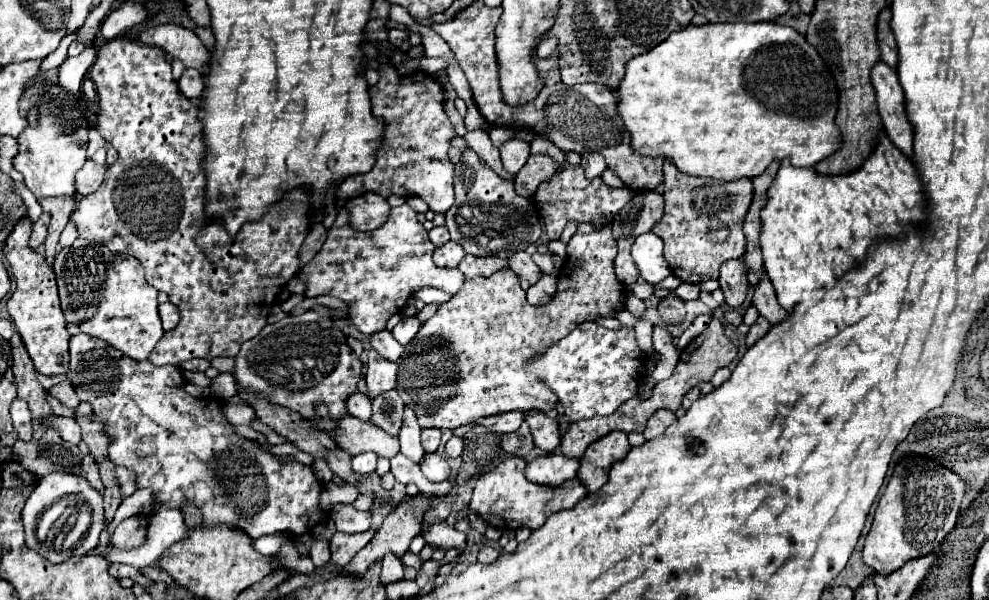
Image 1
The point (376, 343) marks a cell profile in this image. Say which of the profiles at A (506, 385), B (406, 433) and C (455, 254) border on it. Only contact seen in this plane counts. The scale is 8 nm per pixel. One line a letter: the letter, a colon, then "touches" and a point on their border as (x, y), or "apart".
A: touches (401, 354)
B: apart
C: apart

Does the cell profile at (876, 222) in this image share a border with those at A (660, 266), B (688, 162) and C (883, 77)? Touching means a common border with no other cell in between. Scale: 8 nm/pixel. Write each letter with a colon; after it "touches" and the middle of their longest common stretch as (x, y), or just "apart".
A: apart
B: touches (794, 165)
C: touches (894, 144)

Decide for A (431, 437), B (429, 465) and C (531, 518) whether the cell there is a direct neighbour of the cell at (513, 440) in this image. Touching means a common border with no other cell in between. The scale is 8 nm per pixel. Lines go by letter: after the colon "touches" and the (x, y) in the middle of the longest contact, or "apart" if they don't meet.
A: apart
B: apart
C: touches (514, 455)

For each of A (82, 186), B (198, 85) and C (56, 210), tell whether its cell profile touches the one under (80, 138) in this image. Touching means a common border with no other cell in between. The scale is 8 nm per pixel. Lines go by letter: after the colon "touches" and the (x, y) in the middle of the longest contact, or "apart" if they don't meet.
A: touches (76, 173)
B: apart
C: touches (56, 197)

